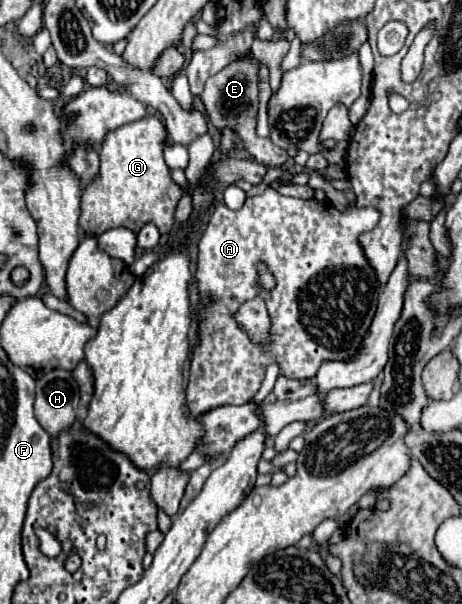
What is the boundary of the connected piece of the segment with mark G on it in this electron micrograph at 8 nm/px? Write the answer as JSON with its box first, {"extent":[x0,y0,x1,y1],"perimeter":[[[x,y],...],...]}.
{"extent":[79,115,181,235],"perimeter":[[[155,115],[127,123],[105,137],[99,151],[99,177],[89,183],[81,197],[79,227],[87,235],[101,235],[113,227],[127,227],[137,233],[147,223],[157,225],[161,233],[171,231],[173,211],[181,197],[181,187],[171,179],[171,171],[165,165],[165,145],[167,129]]]}

